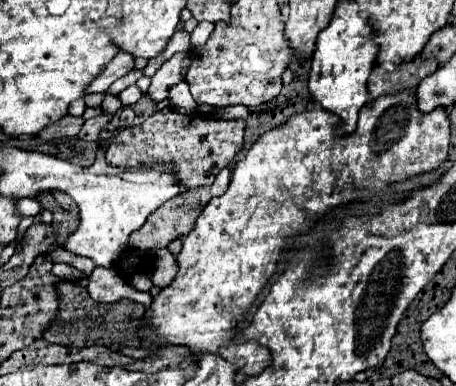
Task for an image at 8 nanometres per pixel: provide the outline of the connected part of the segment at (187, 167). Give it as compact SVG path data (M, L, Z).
M176 110L154 112L144 124L120 130L120 134L106 148L106 162L112 166L134 168L158 162L160 158L174 166L184 186L208 186L214 182L220 168L228 166L236 152L242 148L244 126L246 122L240 118L224 120L198 114L180 114Z

